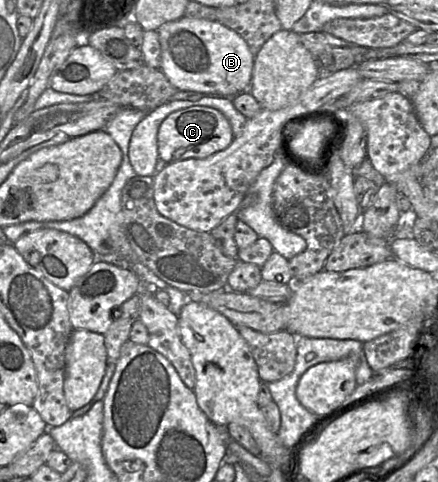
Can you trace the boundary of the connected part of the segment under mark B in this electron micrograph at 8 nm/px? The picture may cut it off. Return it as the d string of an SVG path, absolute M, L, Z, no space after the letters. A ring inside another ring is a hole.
M182 17L164 23L157 32L161 45L161 71L178 90L225 97L248 91L255 55L235 31L218 21Z

